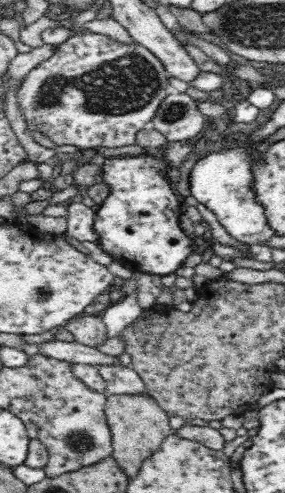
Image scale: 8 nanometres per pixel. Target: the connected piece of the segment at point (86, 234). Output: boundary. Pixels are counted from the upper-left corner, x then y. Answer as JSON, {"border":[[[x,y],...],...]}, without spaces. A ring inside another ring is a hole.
{"border":[[[72,202],[67,211],[68,214],[65,216],[67,220],[66,234],[82,242],[98,243],[98,233],[94,229],[96,211],[82,203]]]}

